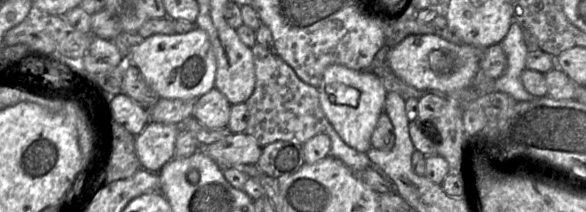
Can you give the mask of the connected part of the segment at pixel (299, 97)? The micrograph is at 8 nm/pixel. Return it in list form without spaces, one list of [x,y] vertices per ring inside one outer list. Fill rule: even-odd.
[[[257,42],[251,50],[256,82],[252,95],[245,102],[248,109],[245,133],[254,137],[261,147],[278,140],[304,144],[313,136],[325,133],[329,122],[321,109],[318,89],[301,81],[294,70],[277,53],[269,52]]]

